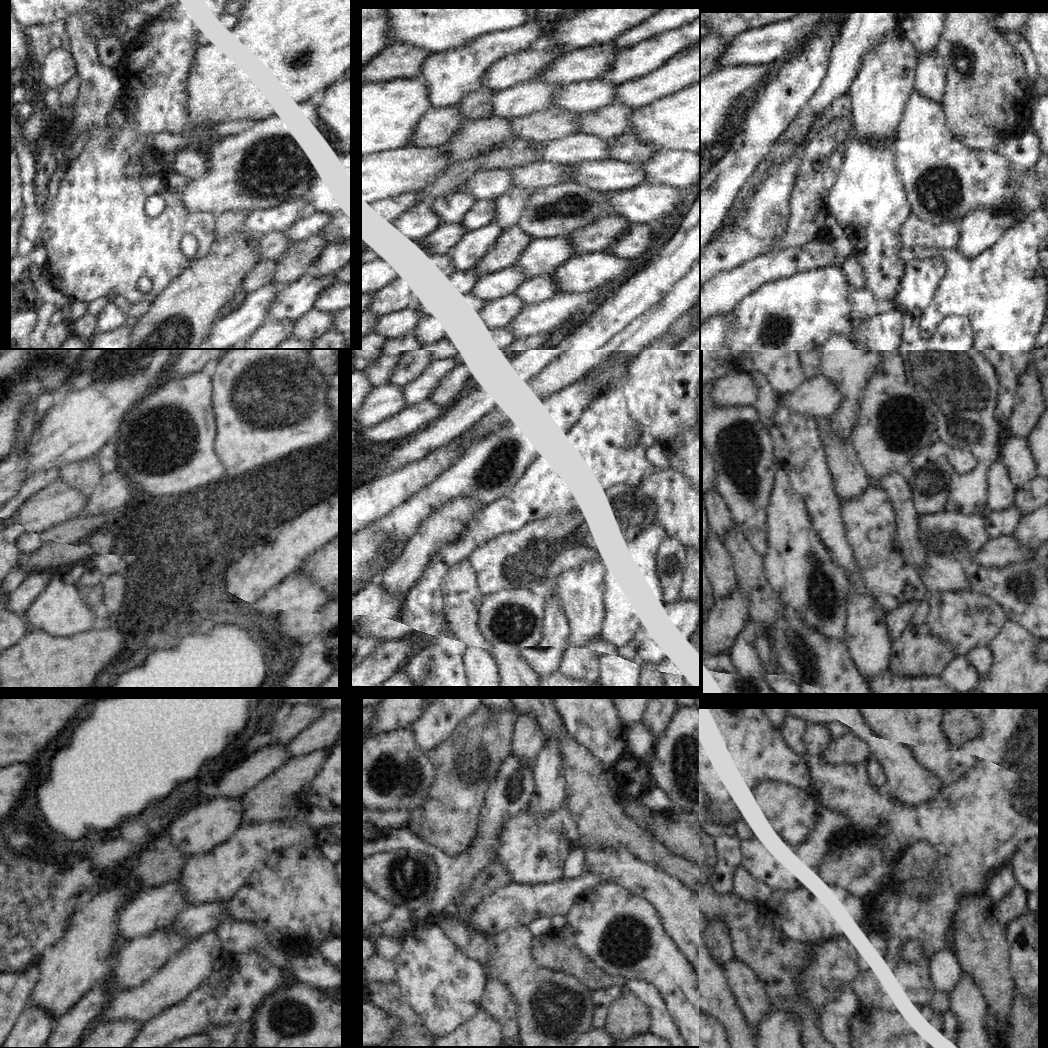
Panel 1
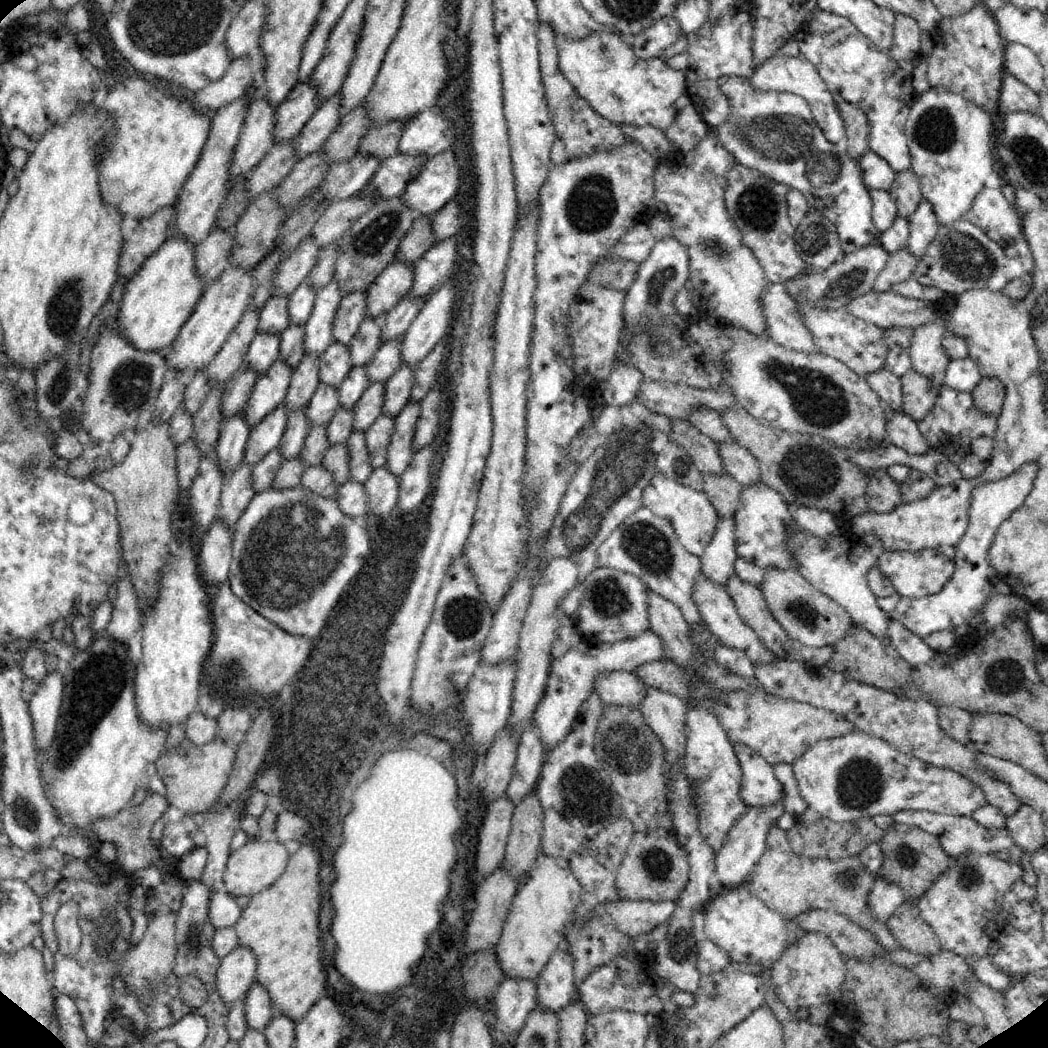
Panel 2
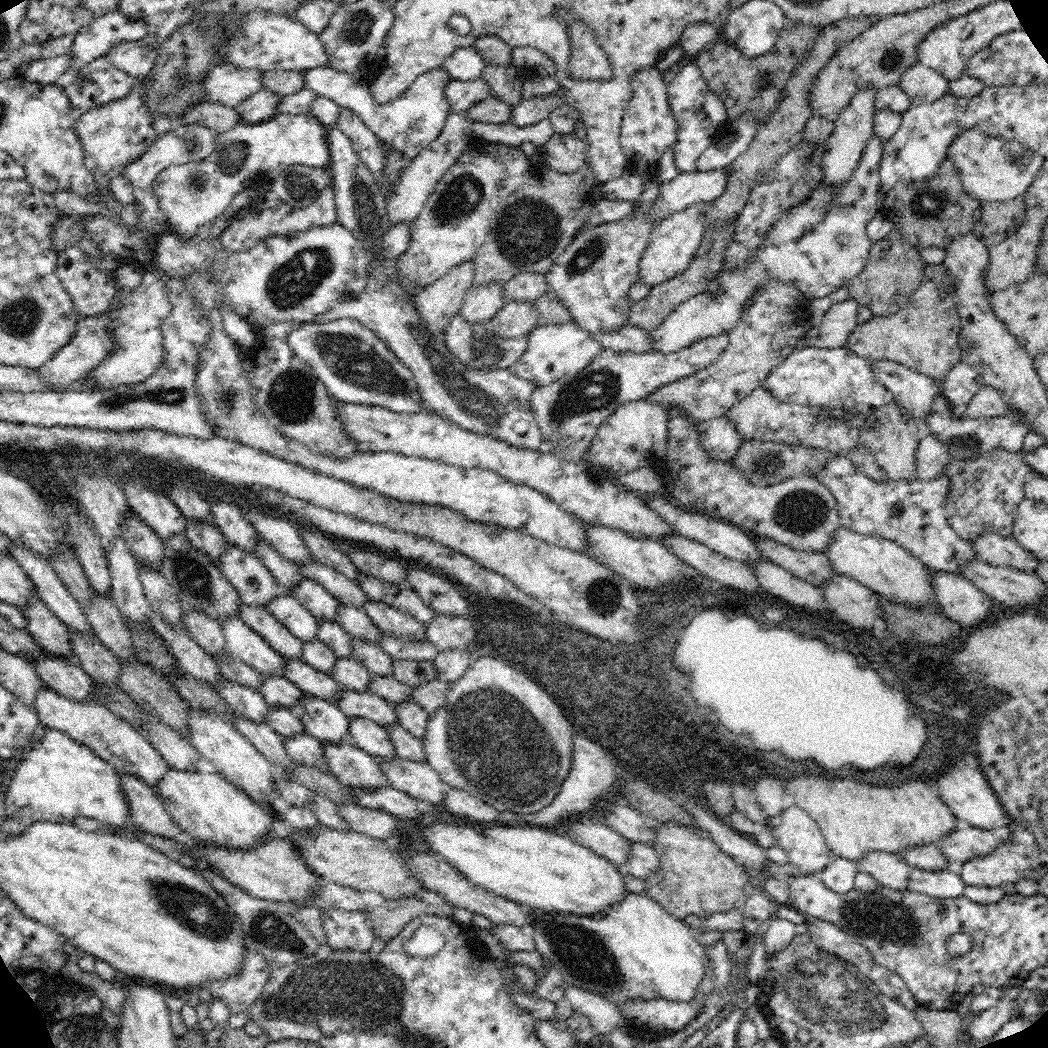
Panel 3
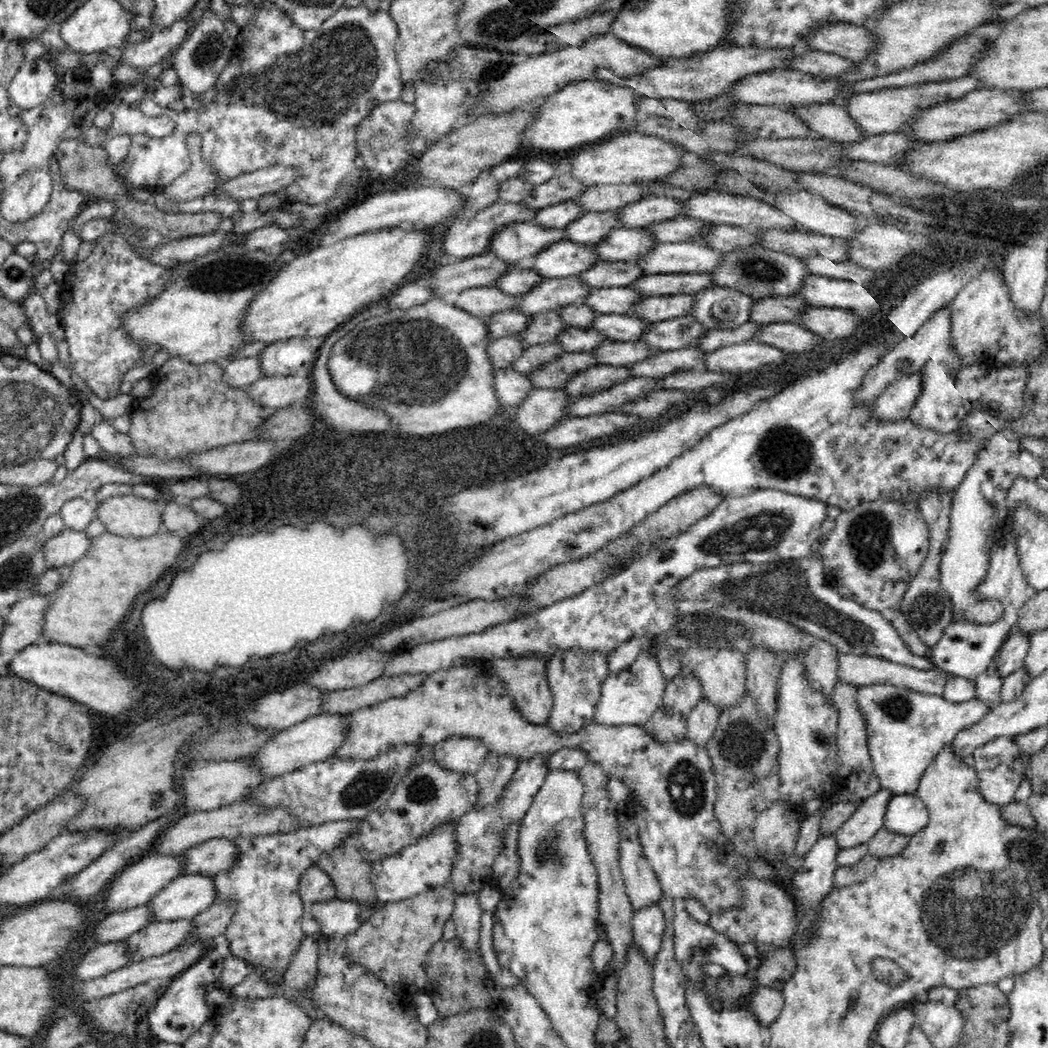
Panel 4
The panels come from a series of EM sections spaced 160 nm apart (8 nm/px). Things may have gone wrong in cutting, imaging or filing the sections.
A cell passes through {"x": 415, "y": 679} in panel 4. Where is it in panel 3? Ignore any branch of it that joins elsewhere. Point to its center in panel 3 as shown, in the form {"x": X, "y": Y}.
{"x": 815, "y": 567}

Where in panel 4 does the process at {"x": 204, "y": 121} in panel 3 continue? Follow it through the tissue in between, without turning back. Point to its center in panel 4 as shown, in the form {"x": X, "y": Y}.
{"x": 1038, "y": 613}

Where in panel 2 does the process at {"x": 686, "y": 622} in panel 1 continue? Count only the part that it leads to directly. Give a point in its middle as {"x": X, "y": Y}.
{"x": 718, "y": 560}

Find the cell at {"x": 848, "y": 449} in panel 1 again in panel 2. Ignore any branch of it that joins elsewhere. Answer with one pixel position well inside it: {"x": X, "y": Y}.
{"x": 783, "y": 322}

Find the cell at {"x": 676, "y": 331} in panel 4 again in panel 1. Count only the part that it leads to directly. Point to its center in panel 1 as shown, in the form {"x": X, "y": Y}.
{"x": 500, "y": 312}

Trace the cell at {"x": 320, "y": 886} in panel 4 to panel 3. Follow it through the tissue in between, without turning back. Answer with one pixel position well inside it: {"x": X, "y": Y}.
{"x": 932, "y": 456}

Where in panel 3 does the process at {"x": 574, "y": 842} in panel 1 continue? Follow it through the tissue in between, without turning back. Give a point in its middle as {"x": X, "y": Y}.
{"x": 838, "y": 320}

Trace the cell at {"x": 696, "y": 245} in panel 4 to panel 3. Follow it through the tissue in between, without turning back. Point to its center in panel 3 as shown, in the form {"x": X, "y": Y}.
{"x": 243, "y": 643}

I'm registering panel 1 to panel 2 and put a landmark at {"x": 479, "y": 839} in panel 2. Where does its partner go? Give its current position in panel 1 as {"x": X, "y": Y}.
{"x": 275, "y": 744}

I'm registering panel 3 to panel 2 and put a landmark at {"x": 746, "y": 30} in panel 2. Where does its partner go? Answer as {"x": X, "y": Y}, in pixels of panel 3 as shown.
{"x": 80, "y": 214}

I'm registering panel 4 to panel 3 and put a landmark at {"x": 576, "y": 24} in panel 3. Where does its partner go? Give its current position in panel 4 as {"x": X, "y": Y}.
{"x": 856, "y": 919}

